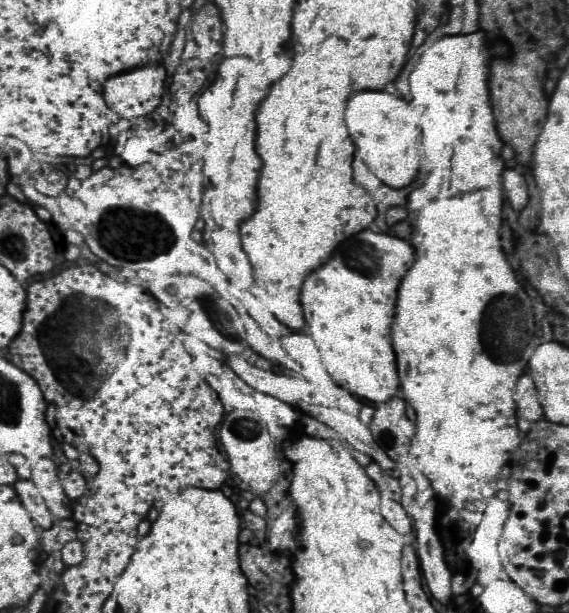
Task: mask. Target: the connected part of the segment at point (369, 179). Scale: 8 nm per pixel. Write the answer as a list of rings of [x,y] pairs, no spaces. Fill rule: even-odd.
[[[359,159],[353,161],[353,181],[357,185],[361,185],[363,189],[367,189],[367,191],[371,191],[371,189],[375,189],[375,187],[381,185],[381,181]]]

